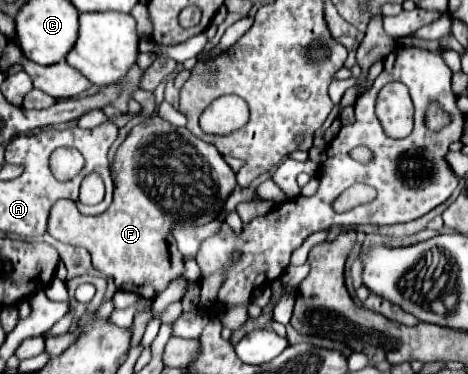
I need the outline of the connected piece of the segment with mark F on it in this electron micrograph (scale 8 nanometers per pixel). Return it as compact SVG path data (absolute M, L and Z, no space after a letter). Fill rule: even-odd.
M158 114L150 116L146 122L130 130L126 140L114 154L110 174L114 180L114 200L106 212L98 216L86 216L80 214L75 202L62 199L50 210L46 232L64 244L86 248L92 254L94 268L100 274L110 276L118 290L136 292L144 298L156 298L168 286L168 282L184 274L184 260L182 254L176 250L170 228L174 226L174 222L200 226L216 220L224 206L224 200L236 186L236 174L212 144L196 138L186 128L172 126Z

